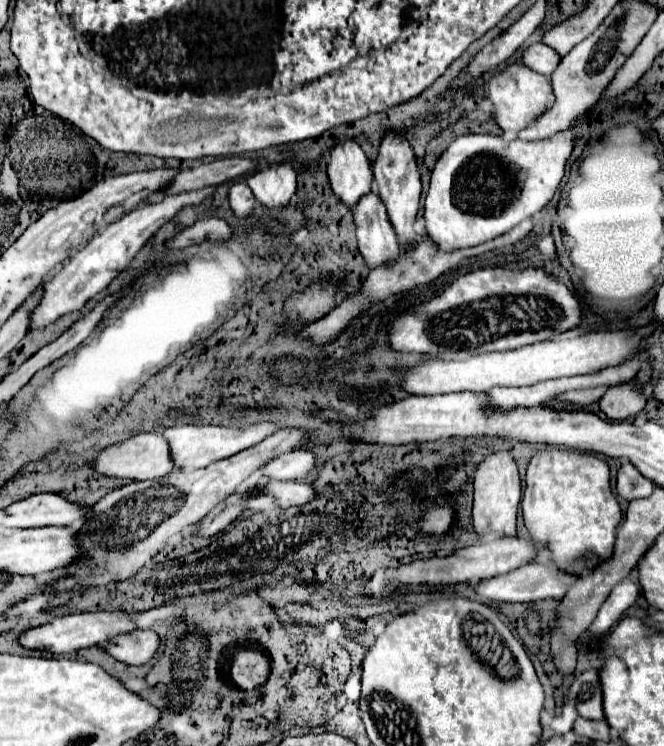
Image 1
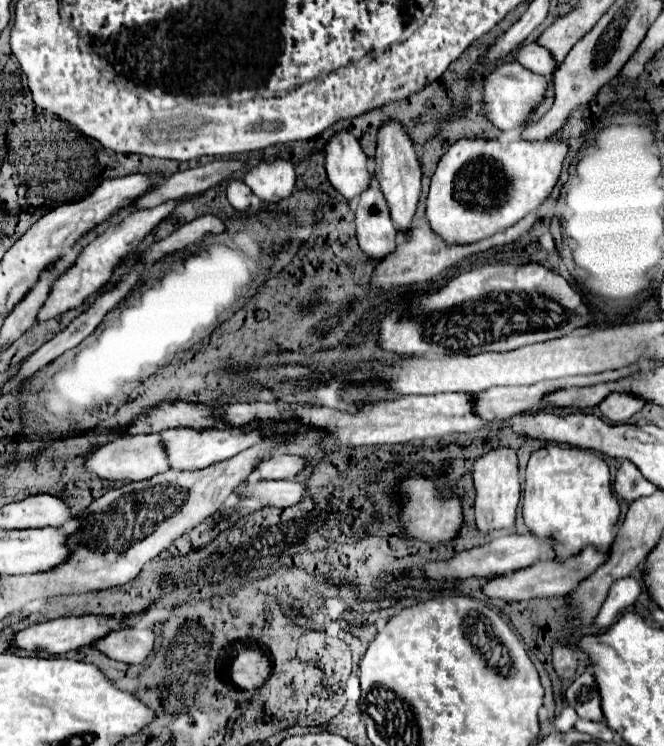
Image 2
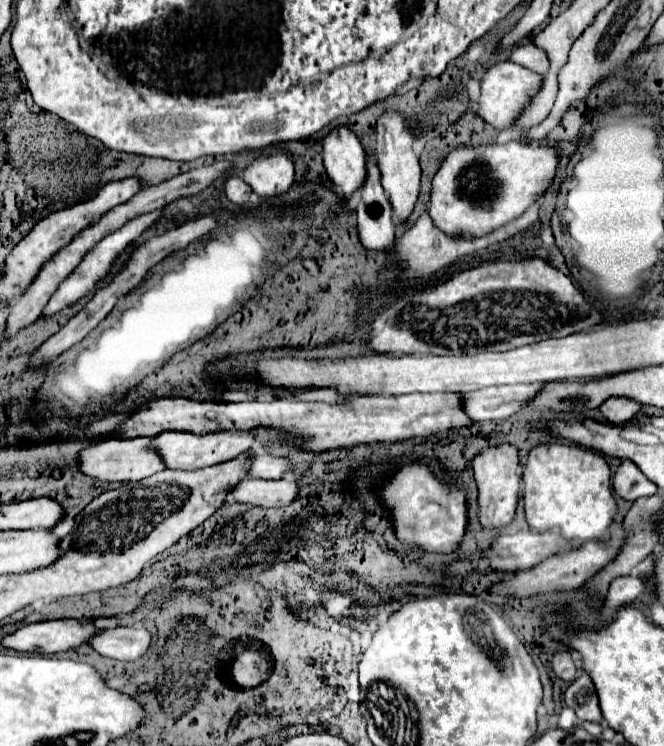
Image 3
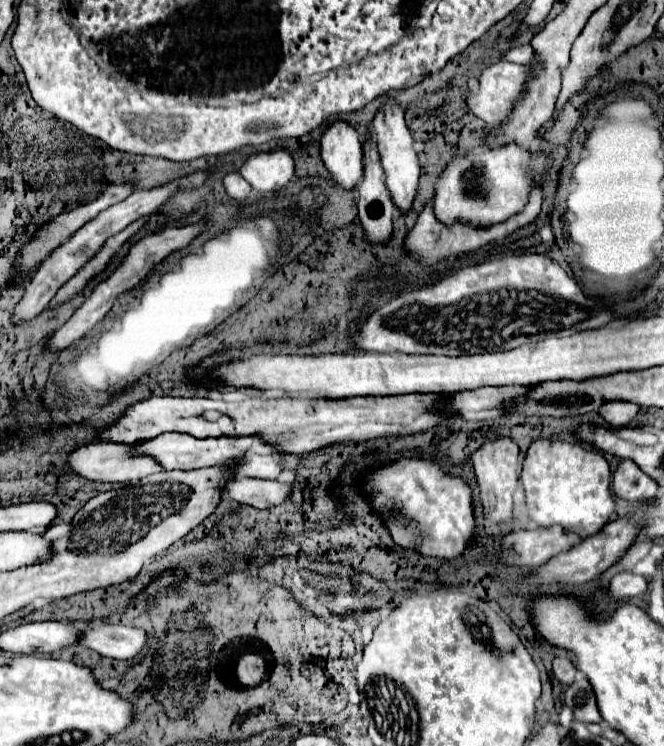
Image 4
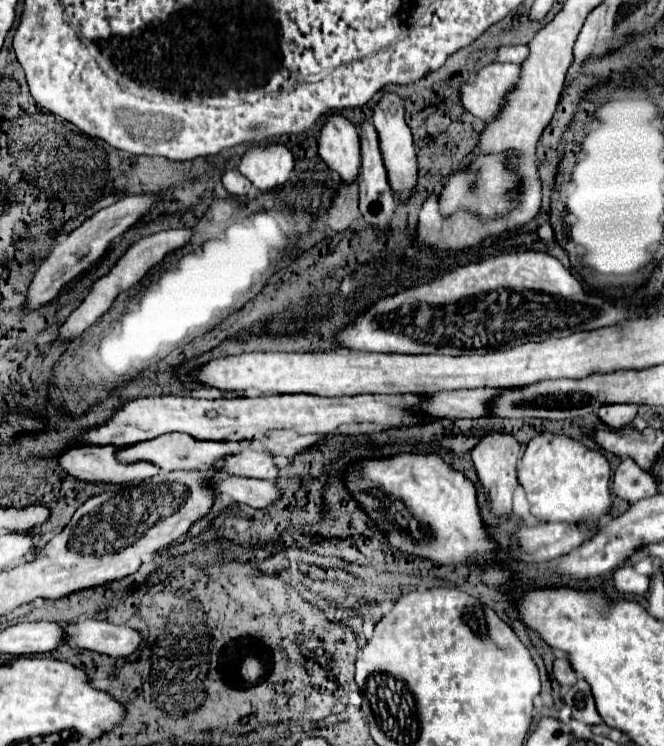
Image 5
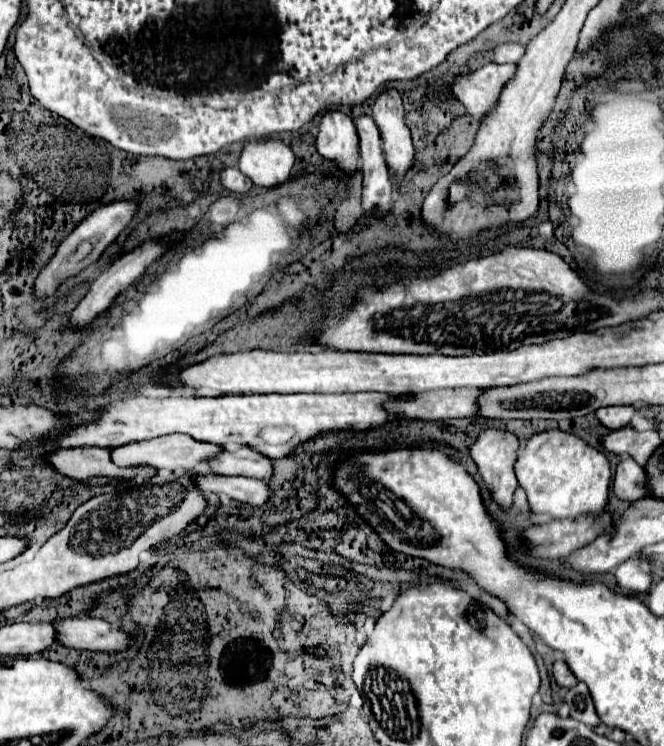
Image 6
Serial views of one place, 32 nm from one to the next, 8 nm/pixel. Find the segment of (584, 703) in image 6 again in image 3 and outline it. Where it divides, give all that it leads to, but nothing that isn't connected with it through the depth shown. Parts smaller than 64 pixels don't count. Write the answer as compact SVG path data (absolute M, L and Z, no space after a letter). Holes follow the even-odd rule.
M582 674L568 686L568 690L564 692L564 702L576 712L578 720L602 722L602 712L598 708L598 696L596 696L594 684L588 674Z

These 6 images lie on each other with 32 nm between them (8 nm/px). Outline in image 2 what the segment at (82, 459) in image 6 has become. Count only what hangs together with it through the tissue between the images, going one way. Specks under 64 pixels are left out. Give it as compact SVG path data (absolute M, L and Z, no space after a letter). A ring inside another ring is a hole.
M140 434L140 436L124 436L110 440L86 454L84 468L98 478L104 480L146 480L154 474L168 470L168 460L164 456L164 448L160 448L160 434Z

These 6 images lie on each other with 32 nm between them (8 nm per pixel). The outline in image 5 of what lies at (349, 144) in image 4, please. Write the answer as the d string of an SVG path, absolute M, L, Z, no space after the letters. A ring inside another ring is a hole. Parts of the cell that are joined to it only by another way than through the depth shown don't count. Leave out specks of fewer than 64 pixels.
M342 114L324 118L318 138L318 154L346 184L360 174L360 136Z

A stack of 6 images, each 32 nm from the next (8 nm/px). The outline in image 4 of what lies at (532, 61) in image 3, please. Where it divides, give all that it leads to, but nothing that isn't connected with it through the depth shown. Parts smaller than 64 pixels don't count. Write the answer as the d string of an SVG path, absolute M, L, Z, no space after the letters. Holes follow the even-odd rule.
M526 44L526 46L508 48L508 50L502 54L502 60L524 66L524 64L528 64L528 60L532 60L532 48L528 48L528 44Z

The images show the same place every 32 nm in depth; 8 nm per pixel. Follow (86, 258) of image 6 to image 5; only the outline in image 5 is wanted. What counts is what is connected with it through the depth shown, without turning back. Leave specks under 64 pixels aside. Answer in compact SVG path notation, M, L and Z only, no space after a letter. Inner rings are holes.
M132 194L126 198L120 198L118 202L114 202L108 208L102 208L98 212L94 212L90 218L84 220L84 224L80 224L74 232L70 232L66 238L62 238L56 248L52 250L52 254L40 264L30 290L28 290L28 308L36 310L38 306L46 304L48 300L52 300L62 286L66 286L66 282L74 280L78 274L82 274L90 264L94 264L104 250L108 248L108 244L118 238L124 230L128 230L152 204L152 196L150 194Z

